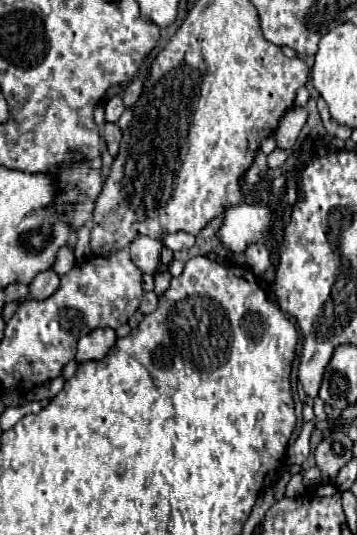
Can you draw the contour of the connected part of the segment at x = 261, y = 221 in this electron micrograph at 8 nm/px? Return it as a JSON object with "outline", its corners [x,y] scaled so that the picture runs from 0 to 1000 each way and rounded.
{"outline":[[[658,383],[630,394],[630,421],[613,428],[625,458],[664,473],[686,469],[697,454],[742,454],[742,428],[754,424],[754,391],[737,383]]]}

